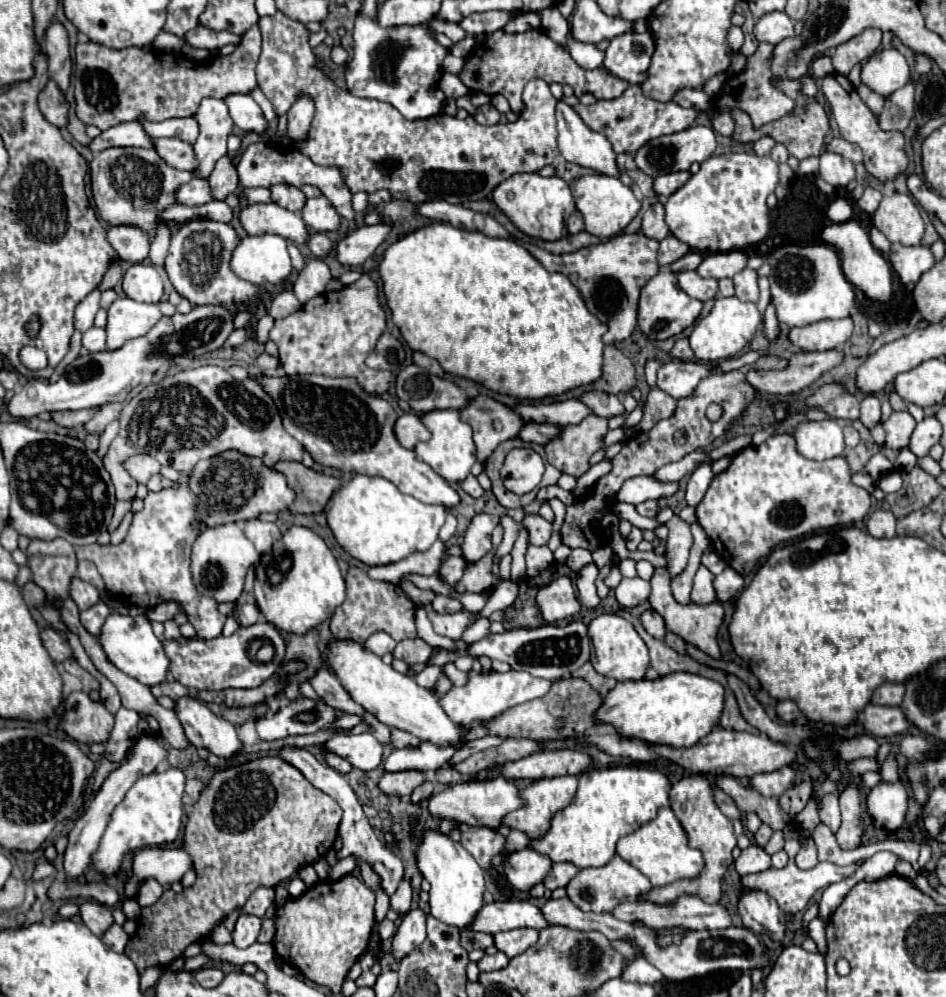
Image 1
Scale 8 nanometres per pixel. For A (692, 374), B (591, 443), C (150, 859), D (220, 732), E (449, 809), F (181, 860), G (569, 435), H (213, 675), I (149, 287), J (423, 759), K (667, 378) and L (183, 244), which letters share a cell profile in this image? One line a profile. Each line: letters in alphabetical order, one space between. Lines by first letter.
A K
B G
C F
D
E
H
I
J
L

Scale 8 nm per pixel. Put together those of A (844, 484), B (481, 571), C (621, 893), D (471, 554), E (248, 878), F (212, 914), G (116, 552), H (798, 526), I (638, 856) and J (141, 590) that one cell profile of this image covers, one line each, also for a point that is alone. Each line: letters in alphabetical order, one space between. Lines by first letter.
A H
B
C
D
E F
G J
I

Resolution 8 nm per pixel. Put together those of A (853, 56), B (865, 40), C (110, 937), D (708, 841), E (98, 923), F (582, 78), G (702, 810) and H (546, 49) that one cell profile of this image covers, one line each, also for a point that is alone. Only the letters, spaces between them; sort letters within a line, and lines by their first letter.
A B
C
D G
E
F H

